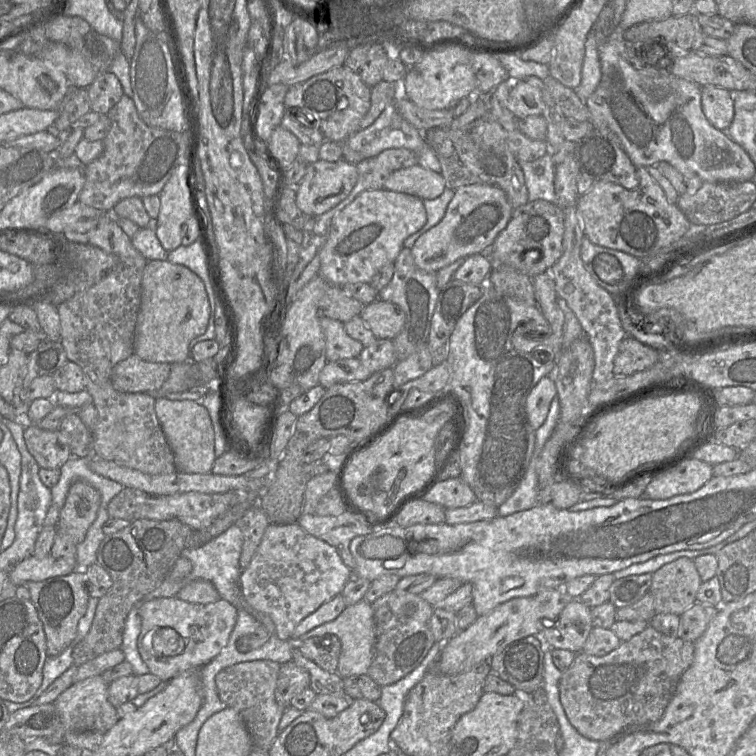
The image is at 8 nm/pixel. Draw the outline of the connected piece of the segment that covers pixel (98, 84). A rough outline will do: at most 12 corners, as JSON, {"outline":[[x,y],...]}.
{"outline":[[110,71],[87,91],[91,110],[107,114],[124,95]]}

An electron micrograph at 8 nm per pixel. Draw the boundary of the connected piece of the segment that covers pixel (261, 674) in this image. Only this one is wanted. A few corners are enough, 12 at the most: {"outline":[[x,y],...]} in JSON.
{"outline":[[241,662],[215,678],[266,752],[286,710],[275,698],[280,663]]}

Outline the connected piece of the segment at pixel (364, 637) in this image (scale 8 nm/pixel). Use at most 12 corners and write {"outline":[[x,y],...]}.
{"outline":[[372,605],[347,606],[333,621],[303,634],[335,635],[337,673],[368,673],[375,654]]}

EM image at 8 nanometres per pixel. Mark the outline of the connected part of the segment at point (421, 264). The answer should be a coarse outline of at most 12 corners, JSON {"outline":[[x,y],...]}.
{"outline":[[499,187],[456,189],[410,248],[436,273],[486,252],[513,212]]}

